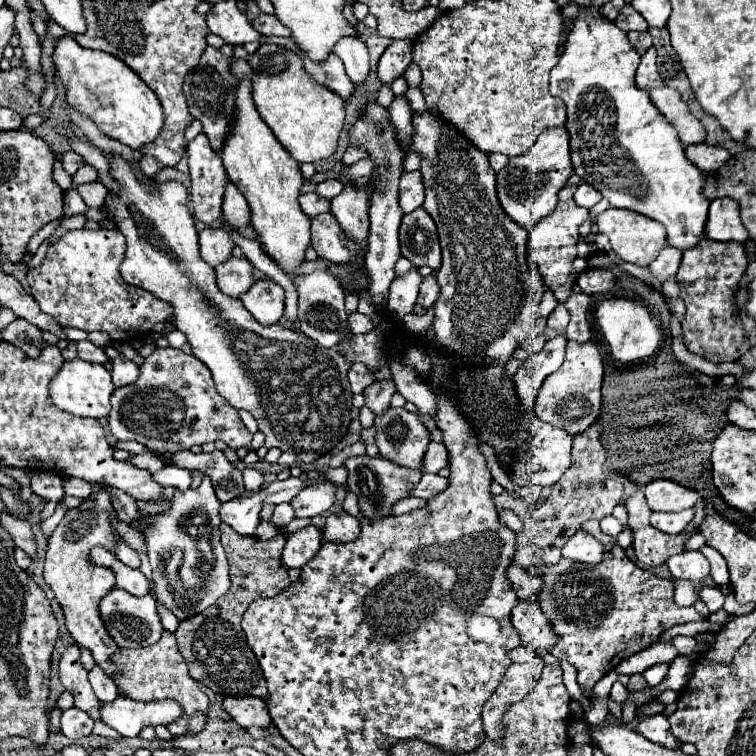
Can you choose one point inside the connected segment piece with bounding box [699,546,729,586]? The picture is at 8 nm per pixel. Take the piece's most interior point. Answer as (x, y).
(719, 573)

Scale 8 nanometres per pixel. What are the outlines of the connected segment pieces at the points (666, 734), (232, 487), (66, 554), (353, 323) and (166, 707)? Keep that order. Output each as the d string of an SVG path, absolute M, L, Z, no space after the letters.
M651 716L651 718L639 718L637 732L643 734L647 740L667 746L667 748L681 748L681 744L675 740L675 736L669 732L669 722L665 716Z
M189 450L177 452L173 456L173 462L179 468L187 470L199 470L203 476L209 476L215 488L215 494L221 502L229 502L245 492L243 478L239 468L235 468L221 450L213 450L209 454L193 454Z
M105 490L97 492L93 500L87 498L79 508L73 508L65 514L49 540L49 550L45 558L45 582L51 586L57 602L65 612L65 624L75 644L81 650L89 650L95 664L105 670L109 678L115 678L119 674L119 668L113 664L113 654L119 652L119 646L107 634L99 616L99 602L105 598L107 592L111 592L111 588L115 588L115 576L107 568L91 566L89 560L89 550L93 546L105 546L109 552L115 552L117 536L109 522L109 516L115 516L115 510Z
M353 312L349 316L349 326L351 326L353 334L367 334L367 332L373 330L373 322L367 316L359 314L359 312Z
M127 696L105 704L101 702L101 718L107 726L115 728L121 736L139 736L145 726L169 726L183 716L183 708L175 700L139 702Z

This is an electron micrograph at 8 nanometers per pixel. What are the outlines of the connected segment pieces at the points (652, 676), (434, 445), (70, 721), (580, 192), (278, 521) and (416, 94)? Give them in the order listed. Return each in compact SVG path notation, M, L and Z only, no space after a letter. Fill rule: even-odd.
M655 664L649 670L645 670L643 676L651 686L657 686L667 678L667 670L669 670L669 664Z
M431 442L425 454L423 472L439 472L441 468L447 468L447 448L441 442Z
M75 706L61 714L61 732L71 740L89 736L93 730L93 724L95 722L89 718L89 714L85 714L83 710L77 710Z
M581 184L579 188L577 188L577 192L575 192L575 202L579 204L579 206L583 206L583 208L593 208L597 202L601 200L601 194L593 188L593 186L589 186L589 184Z
M283 503L276 506L271 522L282 530L294 517L294 509L290 503Z
M415 88L415 90L407 90L407 102L409 102L409 106L411 106L411 114L413 114L413 116L423 114L423 112L427 110L425 100L423 100L419 88Z

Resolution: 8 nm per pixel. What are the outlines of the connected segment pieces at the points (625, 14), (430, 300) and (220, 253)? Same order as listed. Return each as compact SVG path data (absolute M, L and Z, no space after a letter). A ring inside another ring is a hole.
M625 4L625 6L621 8L619 16L615 18L615 24L617 24L617 28L621 28L623 32L647 30L647 28L649 28L647 22L645 22L645 18L643 18L639 12L635 12L635 8L633 8L631 4Z
M425 276L421 290L419 290L419 298L417 304L423 308L431 308L435 304L435 298L439 294L439 284L435 282L435 276Z
M205 228L199 232L199 246L201 246L201 258L215 268L231 258L231 250L235 244L229 238L227 230Z

